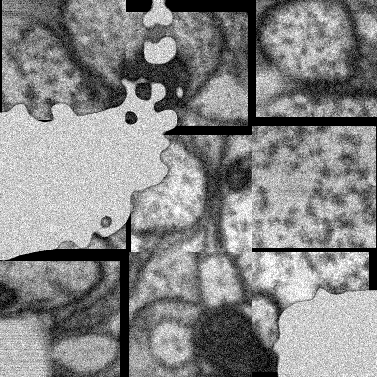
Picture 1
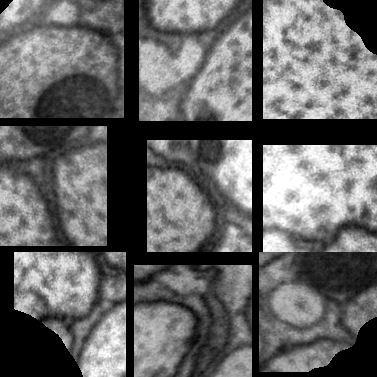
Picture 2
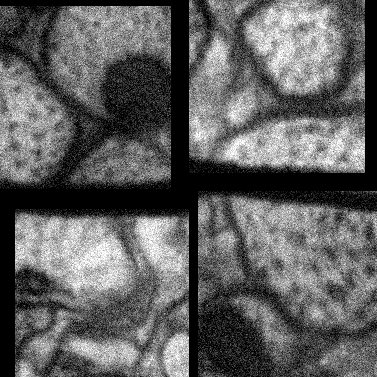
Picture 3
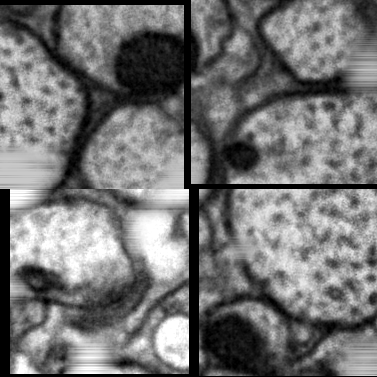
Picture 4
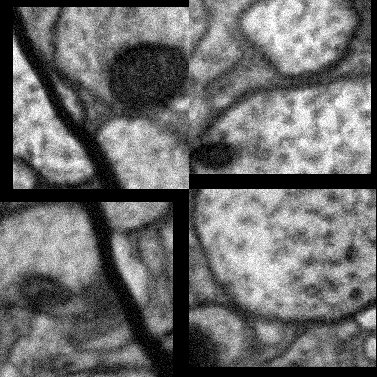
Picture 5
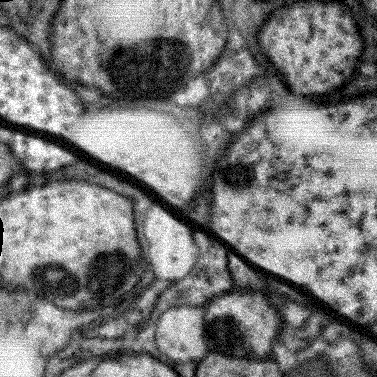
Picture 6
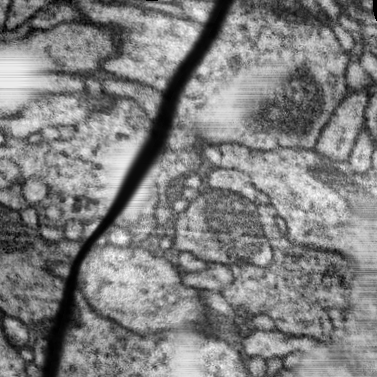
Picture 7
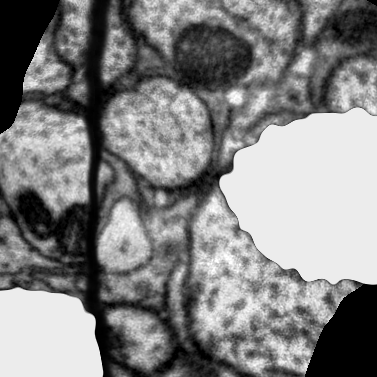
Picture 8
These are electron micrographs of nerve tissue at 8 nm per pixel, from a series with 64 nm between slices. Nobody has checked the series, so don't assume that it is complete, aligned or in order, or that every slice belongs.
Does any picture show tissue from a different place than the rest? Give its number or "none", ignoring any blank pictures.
7

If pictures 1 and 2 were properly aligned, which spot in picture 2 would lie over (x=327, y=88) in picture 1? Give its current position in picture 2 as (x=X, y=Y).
(x=240, y=14)

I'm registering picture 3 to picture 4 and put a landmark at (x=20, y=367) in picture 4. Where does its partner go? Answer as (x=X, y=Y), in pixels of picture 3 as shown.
(x=26, y=374)

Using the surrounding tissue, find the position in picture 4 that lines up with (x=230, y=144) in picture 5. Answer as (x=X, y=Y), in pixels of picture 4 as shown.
(x=257, y=145)

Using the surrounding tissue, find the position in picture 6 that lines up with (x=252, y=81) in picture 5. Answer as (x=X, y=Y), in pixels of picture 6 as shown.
(x=264, y=102)

